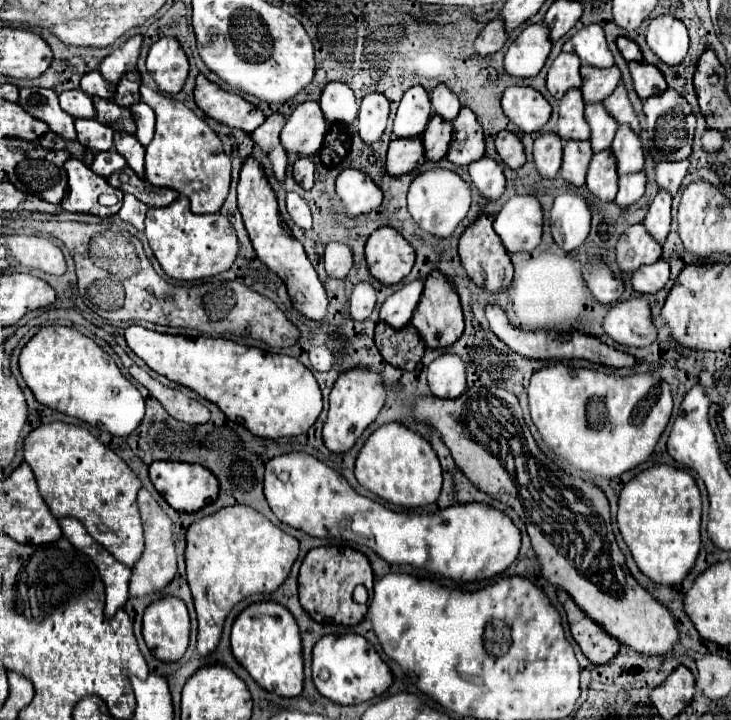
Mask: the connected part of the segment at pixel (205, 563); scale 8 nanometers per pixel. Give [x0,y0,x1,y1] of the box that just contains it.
[185,505,299,657]

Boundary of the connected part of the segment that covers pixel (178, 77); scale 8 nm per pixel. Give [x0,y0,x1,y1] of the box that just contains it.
[147,37,189,93]

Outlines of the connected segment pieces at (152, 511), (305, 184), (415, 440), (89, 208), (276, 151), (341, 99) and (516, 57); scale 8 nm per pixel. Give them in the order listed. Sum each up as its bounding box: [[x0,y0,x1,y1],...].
[[129,489,177,597],[293,157,315,189],[355,423,441,507],[61,159,121,217],[251,113,287,183],[321,81,359,125],[503,25,551,79]]

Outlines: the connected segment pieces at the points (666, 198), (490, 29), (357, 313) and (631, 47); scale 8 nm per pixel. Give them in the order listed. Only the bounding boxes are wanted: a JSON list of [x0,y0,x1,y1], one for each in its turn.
[[643,191,671,245],[475,19,507,57],[351,283,375,321],[617,37,643,63]]

